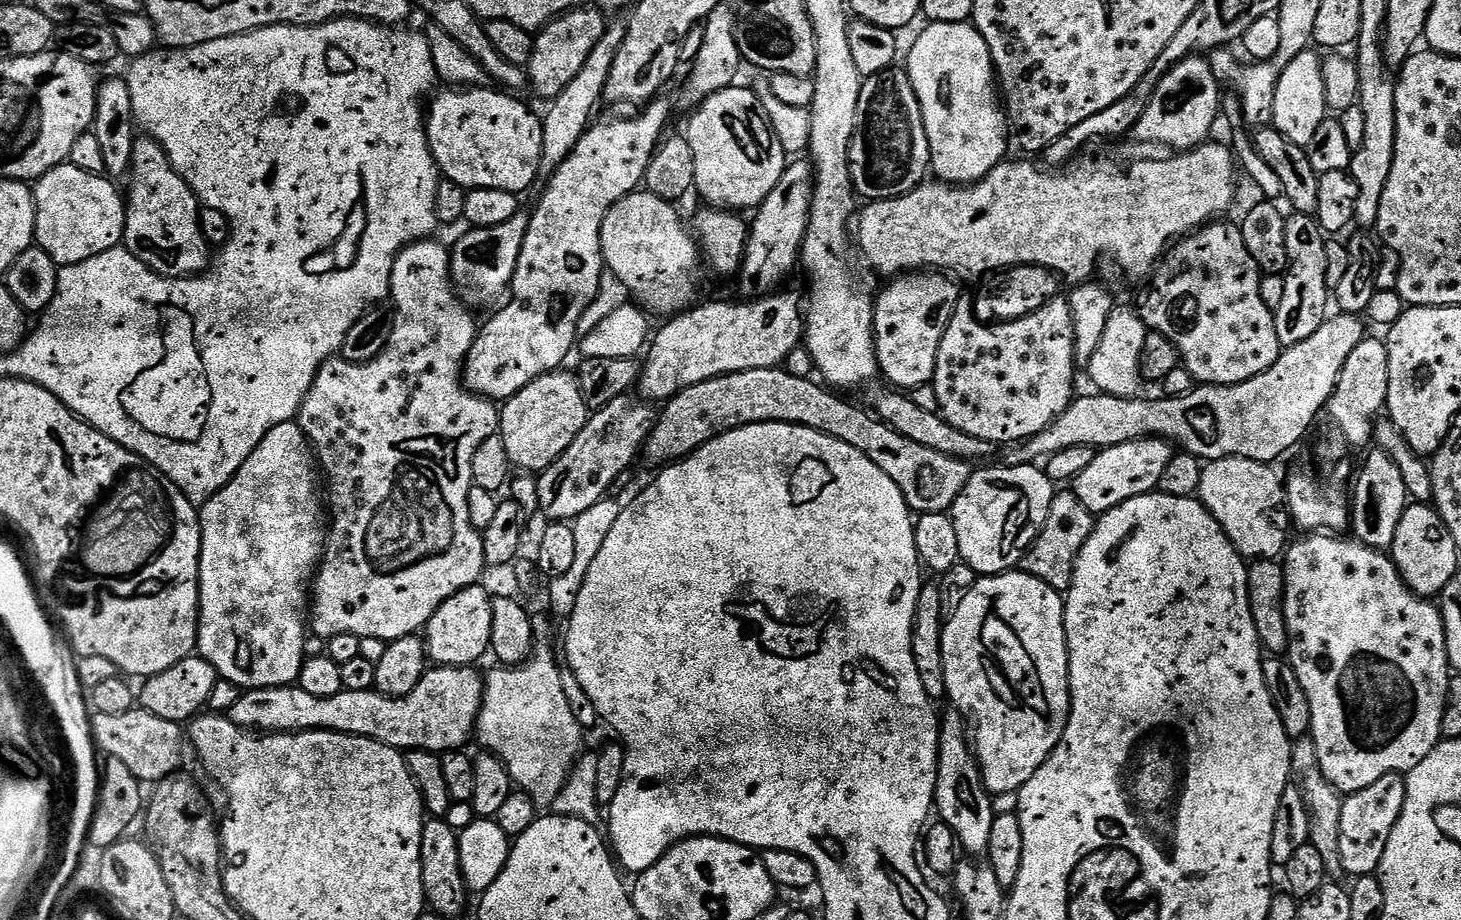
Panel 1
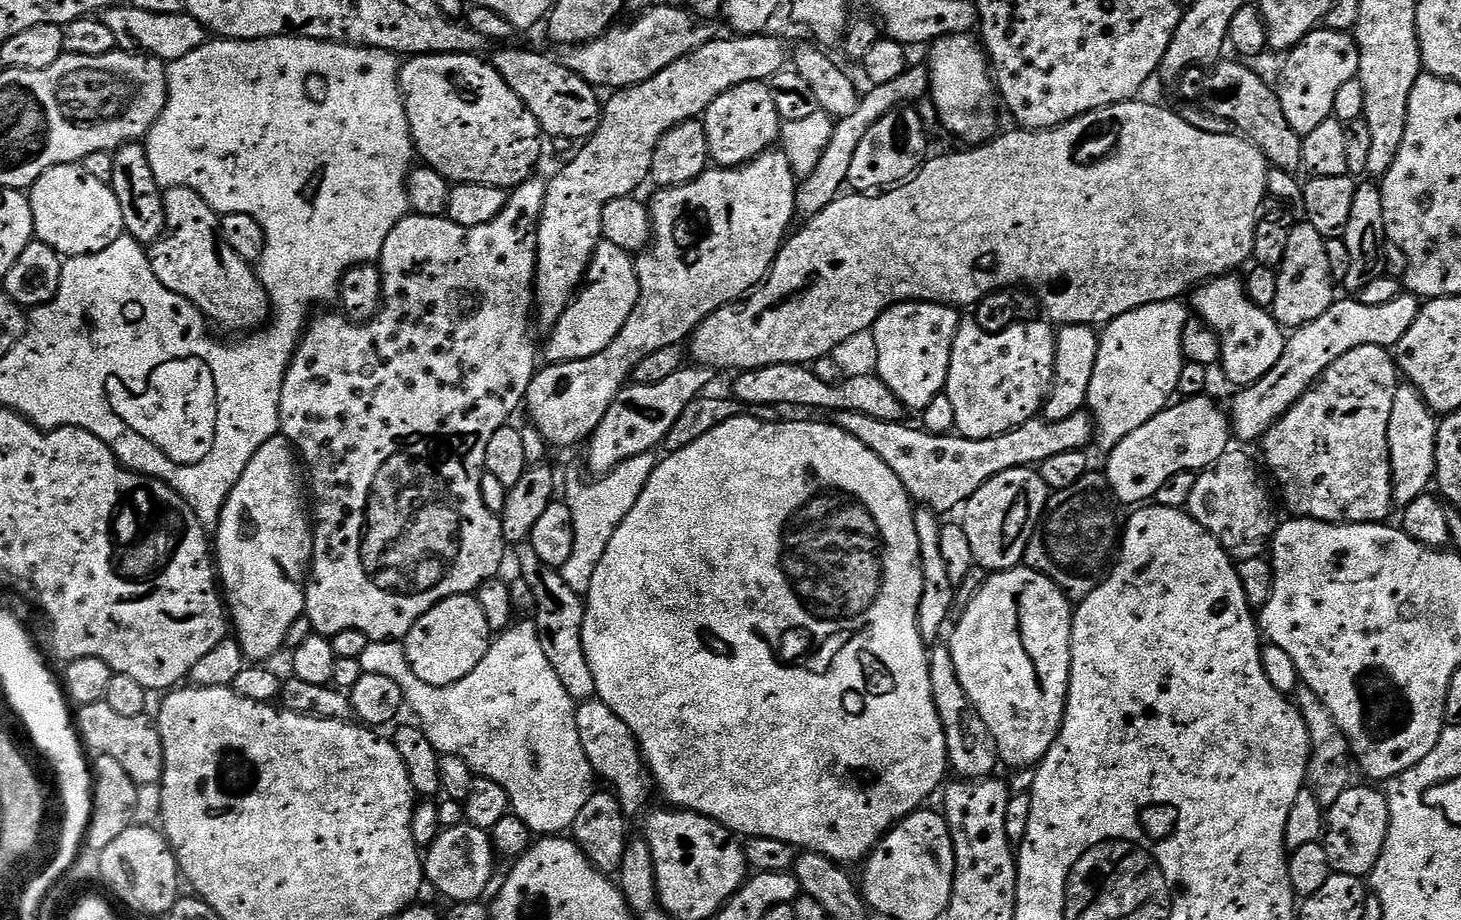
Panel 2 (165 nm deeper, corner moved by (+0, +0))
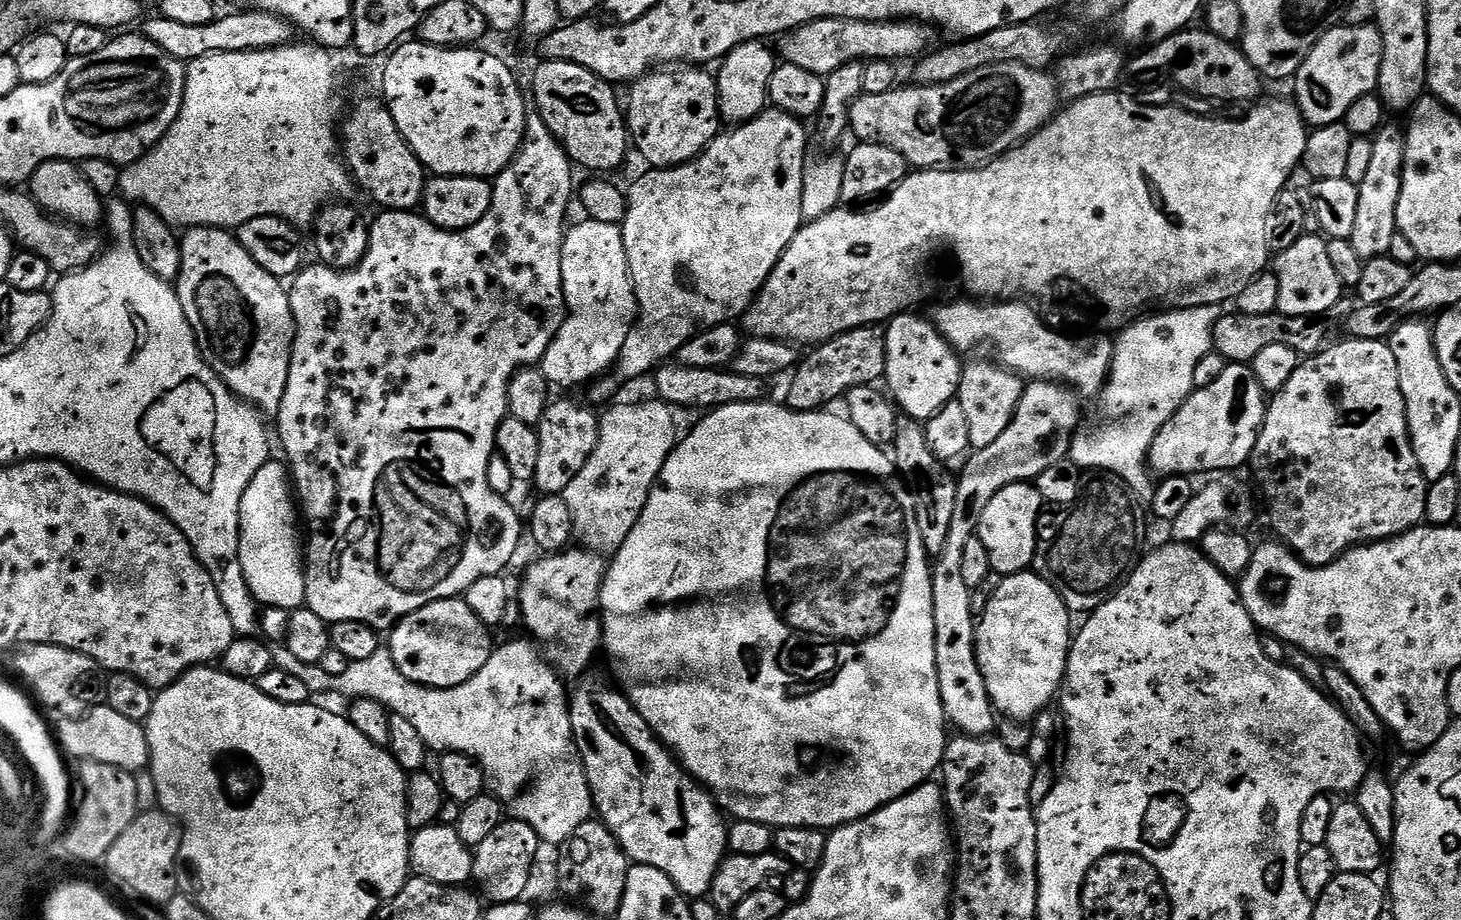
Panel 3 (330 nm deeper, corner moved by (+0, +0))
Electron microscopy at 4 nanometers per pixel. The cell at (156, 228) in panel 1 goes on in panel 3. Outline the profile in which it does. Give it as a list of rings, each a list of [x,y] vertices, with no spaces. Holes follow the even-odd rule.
[[[222,228],[187,229],[183,233],[180,242],[180,253],[182,254],[182,266],[180,267],[180,276],[174,282],[174,287],[178,298],[182,302],[182,310],[194,330],[194,338],[200,351],[200,357],[214,370],[214,374],[218,374],[218,378],[233,394],[240,397],[247,404],[251,404],[257,412],[265,417],[274,418],[282,406],[282,394],[286,394],[286,378],[290,374],[292,343],[296,337],[296,323],[292,317],[292,307],[288,297],[289,289],[285,285],[284,288],[280,285],[283,284],[281,277],[262,270],[262,266],[258,266],[258,262],[254,262],[254,258],[250,258],[250,254],[246,254],[246,250],[242,250],[240,241],[236,239],[235,235],[231,231]]]

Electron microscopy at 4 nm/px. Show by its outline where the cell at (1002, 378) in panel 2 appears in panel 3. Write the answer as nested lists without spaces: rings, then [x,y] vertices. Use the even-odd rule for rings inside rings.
[[[965,363],[960,374],[958,399],[966,414],[973,449],[990,446],[990,442],[995,442],[1002,435],[1002,430],[1006,430],[1006,426],[1010,426],[1026,387],[1025,381],[1017,373],[999,363],[991,363]]]

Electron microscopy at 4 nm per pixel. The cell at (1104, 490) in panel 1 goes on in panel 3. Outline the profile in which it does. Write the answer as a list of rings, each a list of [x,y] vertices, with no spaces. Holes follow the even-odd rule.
[[[1228,364],[1210,386],[1195,389],[1170,422],[1158,430],[1147,465],[1160,478],[1192,478],[1195,472],[1224,474],[1227,468],[1245,467],[1252,459],[1265,411],[1266,393],[1254,370],[1247,364]]]

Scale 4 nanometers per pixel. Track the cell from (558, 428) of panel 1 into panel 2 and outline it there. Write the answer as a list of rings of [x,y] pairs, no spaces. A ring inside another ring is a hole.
[[[769,150],[756,157],[755,160],[750,161],[749,164],[740,165],[739,168],[712,166],[698,178],[694,178],[682,186],[662,188],[655,193],[657,196],[653,198],[652,204],[650,203],[650,219],[652,221],[650,243],[647,245],[646,250],[641,251],[635,257],[637,278],[640,283],[640,297],[638,298],[637,305],[634,306],[633,313],[626,320],[626,324],[622,326],[621,332],[604,350],[594,354],[593,357],[582,358],[576,361],[545,363],[530,382],[526,397],[526,409],[528,408],[528,416],[532,419],[529,420],[531,427],[536,428],[538,434],[542,434],[545,444],[553,449],[568,448],[571,444],[581,443],[580,445],[583,445],[591,437],[592,431],[602,422],[602,418],[606,418],[606,410],[616,401],[616,396],[620,393],[621,388],[629,383],[634,366],[638,366],[638,362],[642,362],[642,358],[646,358],[646,354],[654,354],[654,350],[662,350],[666,346],[684,344],[691,337],[692,333],[695,332],[697,326],[707,316],[714,314],[714,310],[718,310],[727,304],[735,304],[736,301],[744,299],[753,288],[764,283],[764,278],[772,268],[772,263],[776,261],[780,247],[784,245],[784,241],[793,227],[791,224],[796,216],[797,187],[798,177],[792,173],[792,167],[784,151]]]

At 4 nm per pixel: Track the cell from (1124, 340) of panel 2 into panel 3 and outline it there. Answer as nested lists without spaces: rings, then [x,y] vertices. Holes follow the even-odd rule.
[[[1211,304],[1210,306],[1198,306],[1197,308],[1173,308],[1171,310],[1160,310],[1155,313],[1157,316],[1151,316],[1151,314],[1145,315],[1143,318],[1137,319],[1135,322],[1128,325],[1127,328],[1123,329],[1119,333],[1120,337],[1115,337],[1114,340],[1114,347],[1112,350],[1112,368],[1110,371],[1108,371],[1108,383],[1104,386],[1104,391],[1100,393],[1098,397],[1098,403],[1100,403],[1100,417],[1097,418],[1096,421],[1093,422],[1093,424],[1085,423],[1083,426],[1077,428],[1076,433],[1072,435],[1072,451],[1070,453],[1070,459],[1074,461],[1074,463],[1077,464],[1078,467],[1080,467],[1081,470],[1087,470],[1088,468],[1090,471],[1092,471],[1092,474],[1107,474],[1110,476],[1117,476],[1118,478],[1122,478],[1122,482],[1126,482],[1126,486],[1130,486],[1130,490],[1132,491],[1133,496],[1136,497],[1137,501],[1140,502],[1148,502],[1152,499],[1152,494],[1154,491],[1154,476],[1153,473],[1150,471],[1147,462],[1148,462],[1148,451],[1150,450],[1150,446],[1154,442],[1154,438],[1158,434],[1158,430],[1162,430],[1162,426],[1166,426],[1166,422],[1170,422],[1170,418],[1172,415],[1175,414],[1175,412],[1180,409],[1180,407],[1183,406],[1185,402],[1187,402],[1188,397],[1192,395],[1194,391],[1194,369],[1198,367],[1198,362],[1202,362],[1202,358],[1206,358],[1206,354],[1210,351],[1213,351],[1212,347],[1212,327],[1216,325],[1218,322],[1218,318],[1220,315],[1222,315],[1222,308],[1221,305],[1218,304]]]

